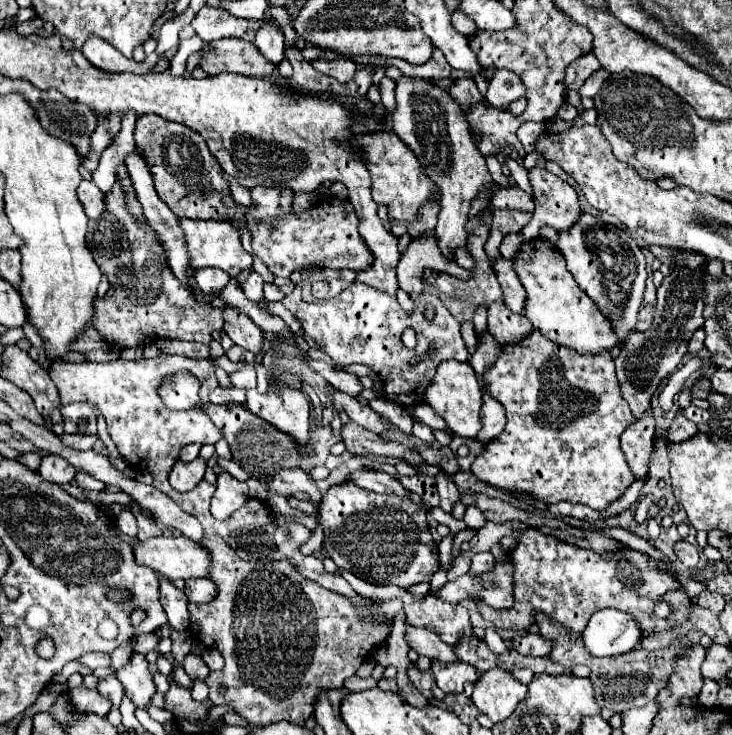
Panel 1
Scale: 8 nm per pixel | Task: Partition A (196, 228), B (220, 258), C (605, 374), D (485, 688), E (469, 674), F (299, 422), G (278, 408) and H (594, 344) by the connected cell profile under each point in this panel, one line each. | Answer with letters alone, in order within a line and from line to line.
A B
C
D
E
F G
H

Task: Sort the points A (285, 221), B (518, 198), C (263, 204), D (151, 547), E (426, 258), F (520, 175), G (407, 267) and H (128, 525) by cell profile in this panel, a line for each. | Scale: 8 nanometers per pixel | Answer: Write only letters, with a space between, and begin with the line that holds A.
A C
B
D
E G
F
H

